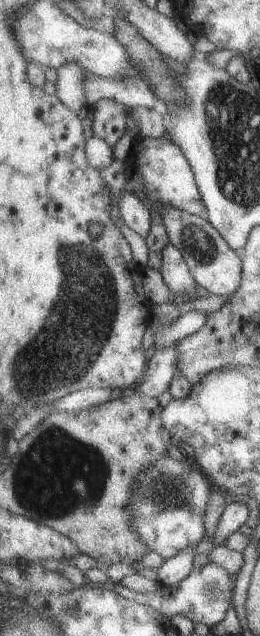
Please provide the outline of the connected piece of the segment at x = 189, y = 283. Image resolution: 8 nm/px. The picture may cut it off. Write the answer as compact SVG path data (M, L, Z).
M169 243L162 251L162 266L160 268L173 297L196 296L199 293L199 283L196 281L186 258L174 244Z

